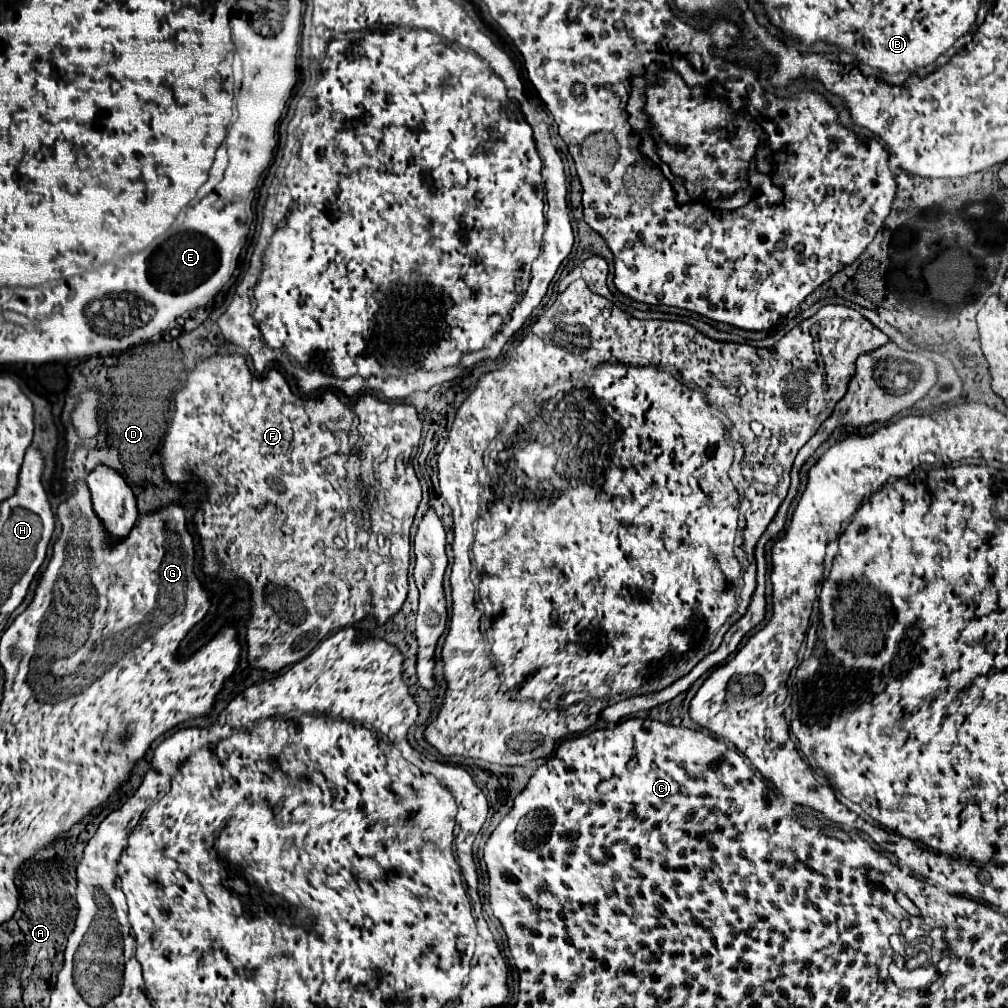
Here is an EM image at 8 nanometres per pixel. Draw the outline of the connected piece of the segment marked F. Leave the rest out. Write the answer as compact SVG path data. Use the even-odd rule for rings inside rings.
M218 355L206 359L204 363L196 365L196 371L188 375L188 383L180 395L176 395L176 415L172 419L172 427L164 439L164 471L172 483L186 483L190 473L208 485L208 501L200 507L194 515L196 531L202 537L204 545L204 573L212 577L220 577L224 583L230 581L246 581L250 583L252 591L252 617L246 625L246 639L248 639L248 661L252 667L260 667L266 671L280 671L286 665L298 663L304 659L314 647L318 647L332 631L340 631L364 619L366 615L374 615L378 625L384 625L394 613L400 611L406 593L408 593L408 570L411 563L410 530L414 523L414 515L418 503L422 499L422 487L412 467L412 457L418 453L418 441L422 433L422 423L418 413L412 405L404 403L380 403L376 405L376 415L364 417L364 429L356 427L354 421L348 421L344 413L344 403L334 393L322 393L320 397L304 397L294 395L284 375L276 369L268 371L264 377L254 377L242 355ZM354 433L360 435L360 443L354 441ZM284 527L290 527L292 533L284 533Z

